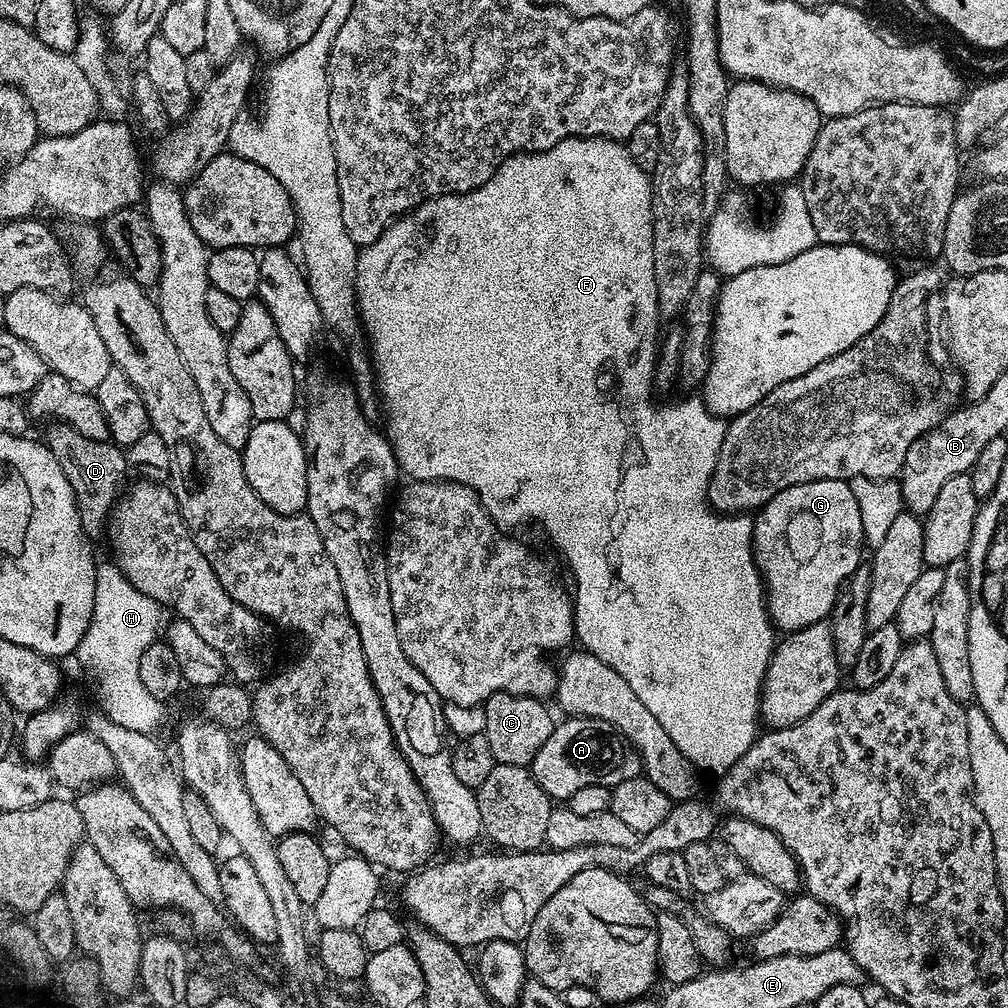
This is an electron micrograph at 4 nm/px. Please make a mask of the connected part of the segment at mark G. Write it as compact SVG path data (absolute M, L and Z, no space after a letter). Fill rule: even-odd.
M815 480L814 482L802 482L771 496L754 516L752 525L752 557L756 559L760 578L764 581L764 591L768 601L768 615L771 616L773 625L785 633L790 633L797 632L800 628L805 628L811 624L827 621L832 615L832 608L836 604L836 597L839 596L841 588L847 584L851 576L856 573L856 568L862 563L863 556L860 555L863 554L864 550L866 551L866 543L863 536L861 511L858 510L858 501L854 498L849 481Z

